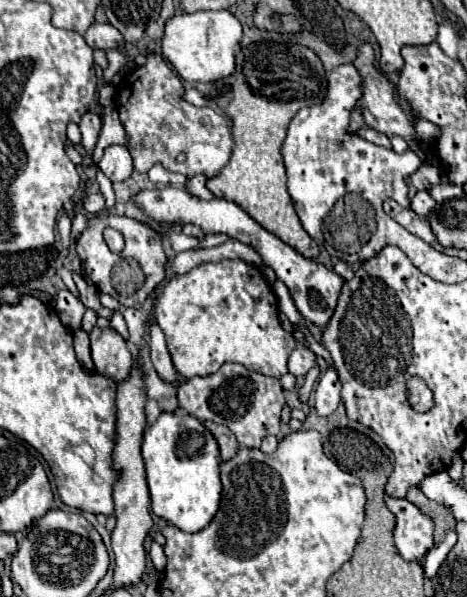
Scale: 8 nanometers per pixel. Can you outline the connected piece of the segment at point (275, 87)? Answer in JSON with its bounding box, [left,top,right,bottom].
[203,43,327,260]

